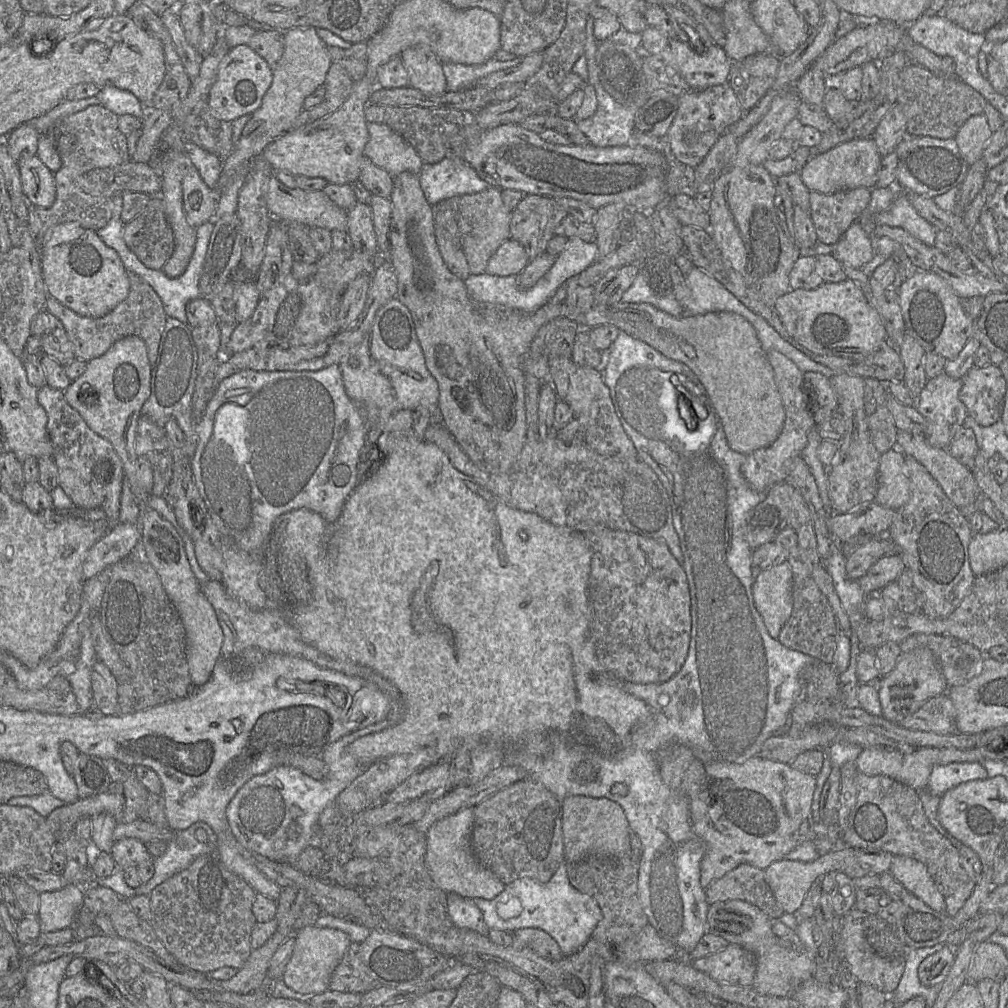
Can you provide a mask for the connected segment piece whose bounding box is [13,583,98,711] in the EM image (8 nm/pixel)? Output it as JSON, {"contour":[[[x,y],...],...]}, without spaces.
{"contour":[[[85,583],[83,586],[83,595],[81,599],[80,609],[76,614],[75,618],[65,628],[56,647],[47,656],[45,656],[35,667],[27,667],[24,664],[22,664],[19,660],[17,660],[15,657],[13,658],[20,664],[24,672],[14,673],[14,677],[20,682],[19,687],[21,687],[24,690],[37,690],[44,687],[55,676],[57,675],[64,676],[71,684],[71,688],[77,704],[79,705],[79,707],[81,707],[83,711],[87,711],[88,709],[94,707],[91,674],[93,666],[98,660],[98,656],[92,639],[91,626],[93,622],[93,616],[96,612],[98,612],[98,610],[89,606],[86,597],[84,597],[84,587]]]}

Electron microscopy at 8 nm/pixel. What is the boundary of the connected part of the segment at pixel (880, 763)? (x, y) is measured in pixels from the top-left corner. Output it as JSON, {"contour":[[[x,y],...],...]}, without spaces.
{"contour":[[[863,748],[855,760],[857,771],[867,776],[883,775],[900,782],[918,792],[926,790],[932,769],[936,765],[962,762],[984,762],[978,750],[915,748],[911,751],[885,751],[877,748]]]}

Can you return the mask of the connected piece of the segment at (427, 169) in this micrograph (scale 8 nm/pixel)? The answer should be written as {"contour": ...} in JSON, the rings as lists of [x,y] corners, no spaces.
{"contour":[[[447,156],[434,164],[423,163],[418,177],[421,190],[431,206],[436,206],[450,197],[481,192],[491,186],[463,159],[453,156]]]}

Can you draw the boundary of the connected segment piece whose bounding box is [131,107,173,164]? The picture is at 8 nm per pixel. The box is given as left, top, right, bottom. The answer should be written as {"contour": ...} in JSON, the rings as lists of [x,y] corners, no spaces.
{"contour":[[[153,107],[145,108],[142,135],[137,143],[131,161],[148,164],[162,133],[172,120],[172,114],[168,110]]]}

